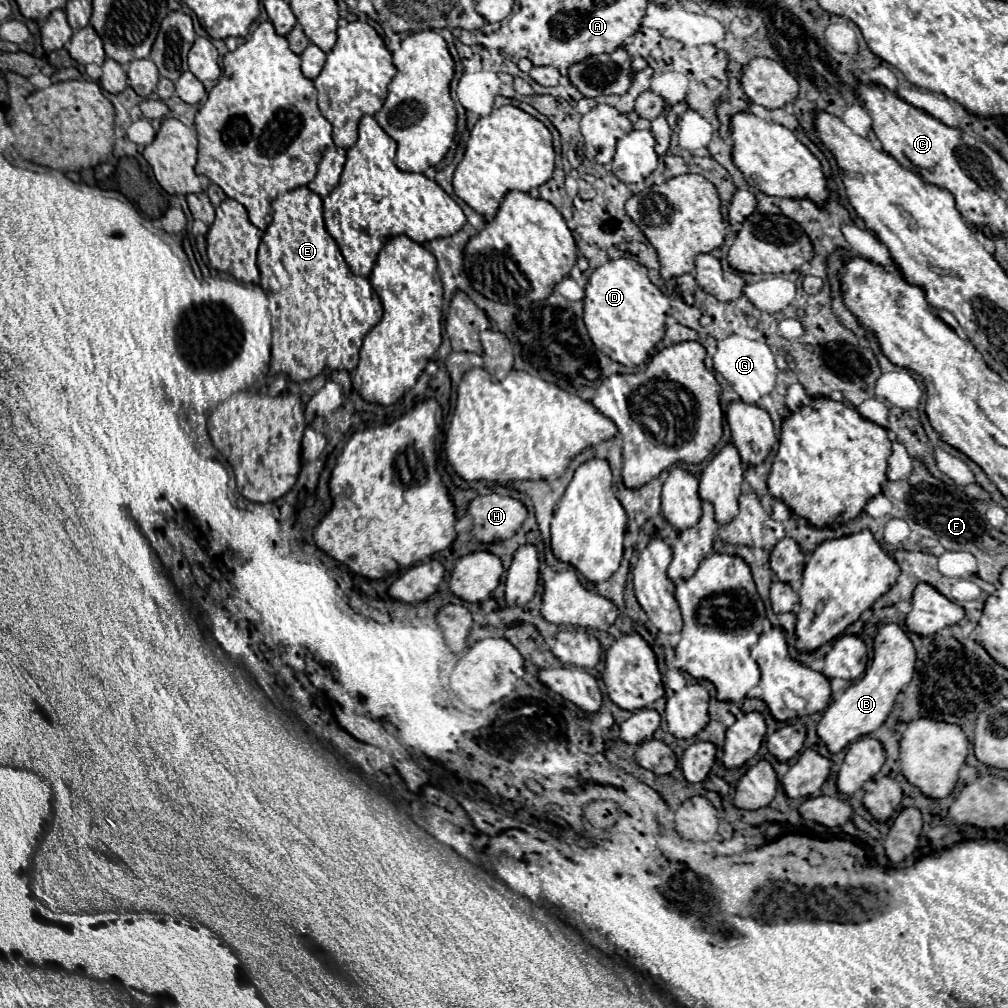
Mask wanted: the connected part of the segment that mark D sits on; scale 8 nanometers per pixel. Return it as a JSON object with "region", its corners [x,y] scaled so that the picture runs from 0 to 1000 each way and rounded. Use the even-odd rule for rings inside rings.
{"region":[[[603,258],[583,276],[579,294],[579,321],[583,331],[595,349],[619,363],[635,363],[643,357],[649,343],[659,335],[663,308],[665,296],[645,280],[643,268],[631,258]]]}

